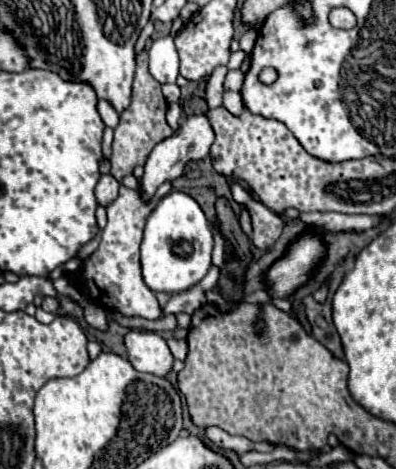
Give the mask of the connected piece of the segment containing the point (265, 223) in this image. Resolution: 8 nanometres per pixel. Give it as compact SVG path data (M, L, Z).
M233 183L231 193L233 193L233 199L239 205L243 205L251 215L251 221L253 221L251 241L253 241L253 245L263 251L269 249L279 239L279 235L283 231L283 219L277 213L269 211L261 201L253 199L245 187Z

